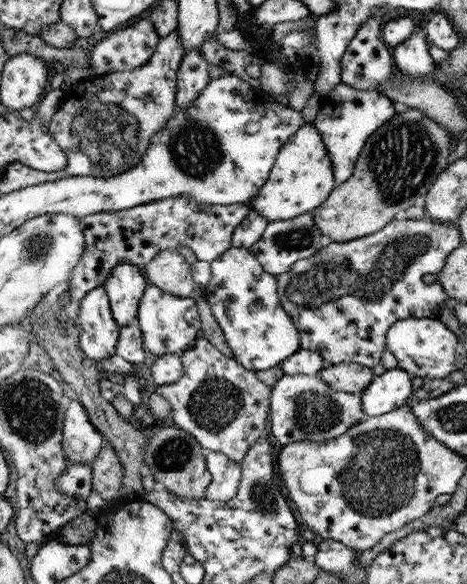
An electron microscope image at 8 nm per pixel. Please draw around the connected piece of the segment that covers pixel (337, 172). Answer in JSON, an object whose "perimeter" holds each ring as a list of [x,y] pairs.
{"perimeter":[[[339,82],[326,96],[322,97],[312,125],[321,134],[324,149],[327,150],[332,163],[336,186],[353,175],[357,158],[367,138],[396,113],[393,100],[377,89],[359,91],[346,83]]]}

